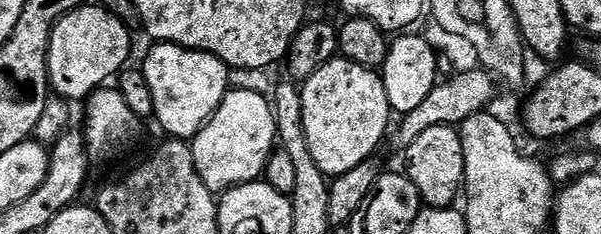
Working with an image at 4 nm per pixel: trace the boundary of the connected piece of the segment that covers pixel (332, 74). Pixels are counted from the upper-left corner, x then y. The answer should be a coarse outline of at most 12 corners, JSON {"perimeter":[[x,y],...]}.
{"perimeter":[[332,59],[302,82],[303,126],[334,179],[372,156],[393,106],[382,76]]}

